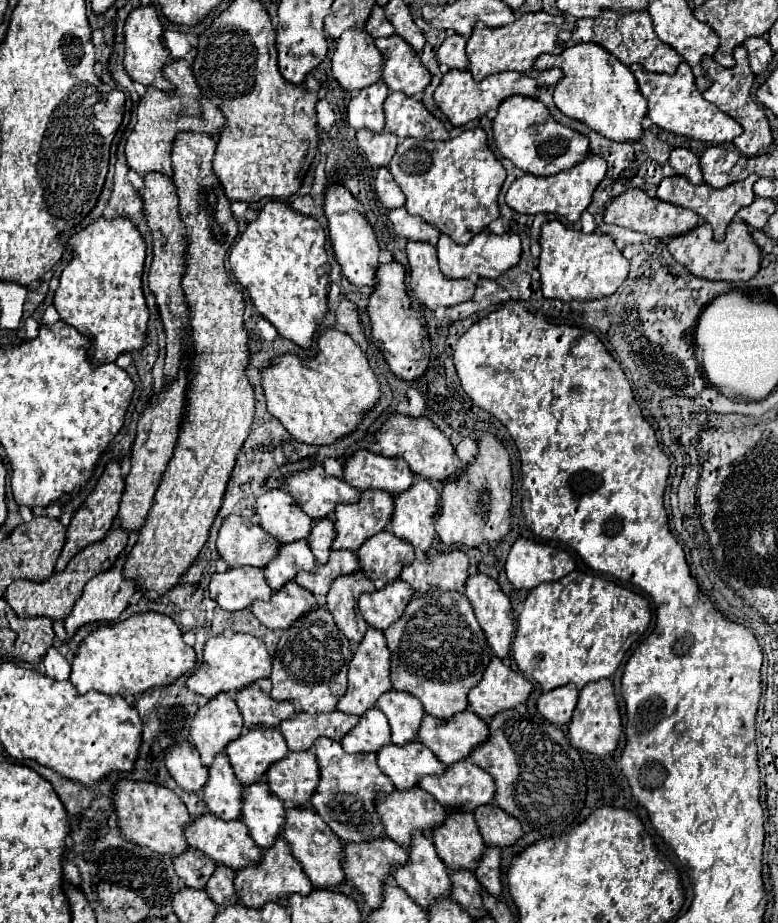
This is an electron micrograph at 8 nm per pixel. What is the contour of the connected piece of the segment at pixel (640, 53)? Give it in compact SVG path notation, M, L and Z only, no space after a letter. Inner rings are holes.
M602 10L598 18L580 18L576 20L576 28L572 32L572 38L568 46L580 44L580 42L596 42L604 46L608 52L612 52L622 64L630 66L634 62L642 64L648 72L666 72L674 74L682 56L660 42L660 38L652 30L652 20L646 10L638 12L612 12L612 10Z

